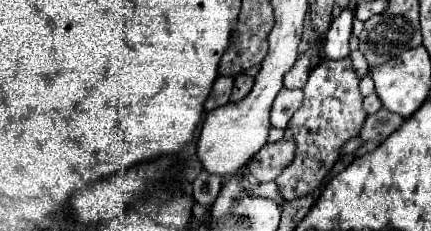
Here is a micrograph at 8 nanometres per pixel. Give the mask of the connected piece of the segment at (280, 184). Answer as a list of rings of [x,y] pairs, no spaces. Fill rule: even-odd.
[[[349,57],[343,61],[323,59],[309,73],[303,93],[305,101],[289,121],[289,129],[293,131],[293,139],[297,141],[297,153],[293,163],[275,179],[277,191],[283,201],[293,201],[297,197],[315,193],[339,159],[341,147],[361,133],[367,119],[367,113],[363,109],[363,97],[359,93],[359,79],[353,71]]]

